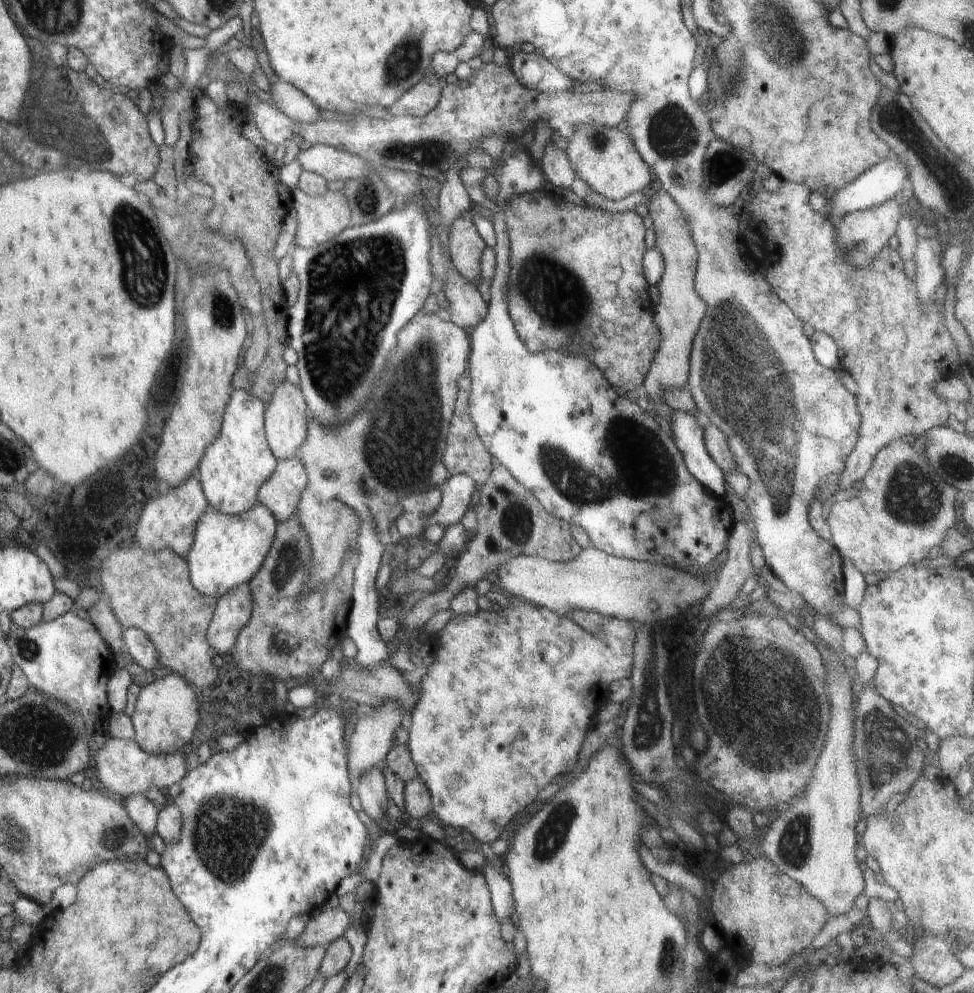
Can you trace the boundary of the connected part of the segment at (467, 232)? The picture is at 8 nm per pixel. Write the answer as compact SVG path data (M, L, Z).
M462 216L453 224L449 247L456 272L469 283L477 284L481 279L480 260L487 244L470 216Z

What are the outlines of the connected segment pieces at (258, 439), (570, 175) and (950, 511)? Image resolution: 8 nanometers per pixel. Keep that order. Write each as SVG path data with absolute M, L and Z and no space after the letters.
M233 389L219 435L197 466L196 476L209 507L232 516L248 512L257 504L259 488L271 477L277 463L265 437L265 404L252 393Z
M550 141L541 156L541 166L543 176L554 188L568 189L571 182L577 178L566 152Z
M894 439L874 457L871 469L864 475L854 498L839 497L829 500L831 513L827 518L831 542L843 560L852 562L854 568L866 574L892 572L902 566L929 560L930 550L942 542L950 527L956 526L956 504L958 491L934 472L921 445L909 445L902 439Z

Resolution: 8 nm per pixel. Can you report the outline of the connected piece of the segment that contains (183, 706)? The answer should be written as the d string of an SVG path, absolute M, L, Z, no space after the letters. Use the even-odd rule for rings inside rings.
M176 674L157 678L153 683L144 685L131 716L136 742L152 755L170 755L183 750L198 732L198 704L195 688Z

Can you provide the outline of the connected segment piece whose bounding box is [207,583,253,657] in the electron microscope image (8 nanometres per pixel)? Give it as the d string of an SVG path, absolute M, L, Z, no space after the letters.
M248 583L217 600L207 639L218 655L232 652L240 629L250 620L252 605Z

